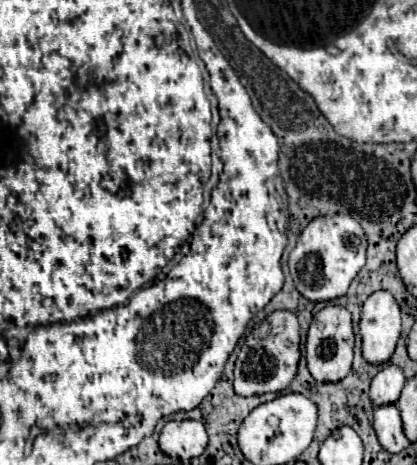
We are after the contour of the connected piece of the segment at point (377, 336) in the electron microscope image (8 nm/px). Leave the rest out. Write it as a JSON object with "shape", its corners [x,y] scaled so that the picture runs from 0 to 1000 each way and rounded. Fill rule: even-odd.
{"shape":[[[906,624],[873,649],[863,723],[878,778],[902,787],[935,774],[959,723],[959,658],[930,624]]]}

